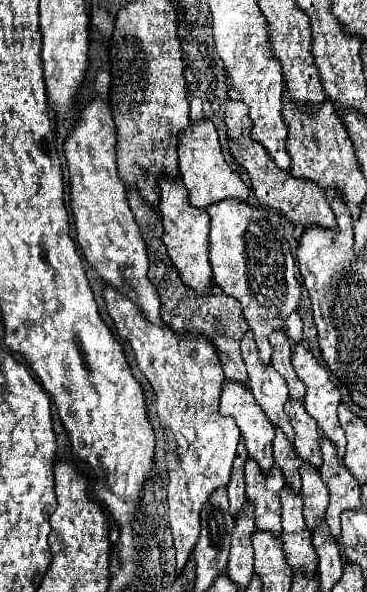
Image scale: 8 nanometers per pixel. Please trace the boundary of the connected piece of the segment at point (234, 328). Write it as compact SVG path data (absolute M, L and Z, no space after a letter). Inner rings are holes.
M127 189L127 199L131 205L131 211L141 227L141 235L147 243L147 253L149 253L149 281L157 287L159 297L161 297L161 319L167 327L171 327L175 333L183 335L183 333L197 333L197 335L205 335L207 339L213 341L213 345L217 347L219 359L221 359L221 367L225 371L227 379L233 381L241 381L247 383L247 371L245 371L245 363L241 357L241 337L249 331L249 325L241 313L241 305L239 301L235 301L233 297L225 295L223 289L219 289L215 283L211 285L207 295L197 295L195 291L191 291L179 277L179 271L175 269L175 265L171 263L165 243L161 241L163 235L163 225L161 225L161 217L143 201L141 193L137 189Z

